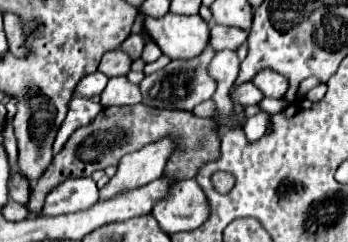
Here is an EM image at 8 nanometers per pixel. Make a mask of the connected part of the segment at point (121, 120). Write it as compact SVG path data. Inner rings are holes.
M128 105L128 107L104 107L94 123L78 129L72 133L70 141L62 147L60 153L54 155L54 161L48 167L48 173L40 177L34 187L28 201L30 213L38 213L44 205L46 193L60 185L62 181L70 177L90 177L98 169L106 169L108 165L118 165L122 155L138 151L150 143L156 143L164 137L176 137L178 149L170 155L166 163L166 177L176 179L184 177L184 169L198 169L206 161L214 161L218 157L218 129L214 125L214 119L200 119L190 111L178 111L178 109L150 109L146 105Z

